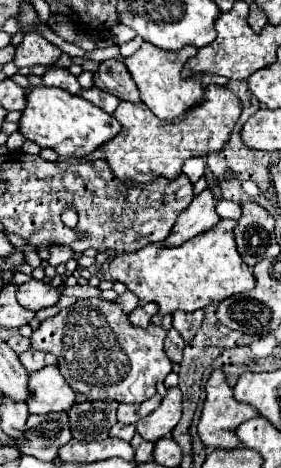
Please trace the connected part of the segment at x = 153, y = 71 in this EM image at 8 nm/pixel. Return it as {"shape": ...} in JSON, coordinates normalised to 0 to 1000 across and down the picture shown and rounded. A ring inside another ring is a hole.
{"shape":[[[512,88],[505,100],[477,118],[441,126],[441,139],[456,143],[477,177],[498,190],[505,220],[520,220],[562,254],[584,254],[584,259],[626,254],[712,220],[705,186],[719,186],[719,177],[712,177],[719,160],[683,160],[683,165],[655,169],[641,156],[655,135],[676,122],[690,122],[698,109],[705,105],[690,105],[690,100],[655,100],[648,109],[577,109],[569,100],[548,100],[541,92]]]}

